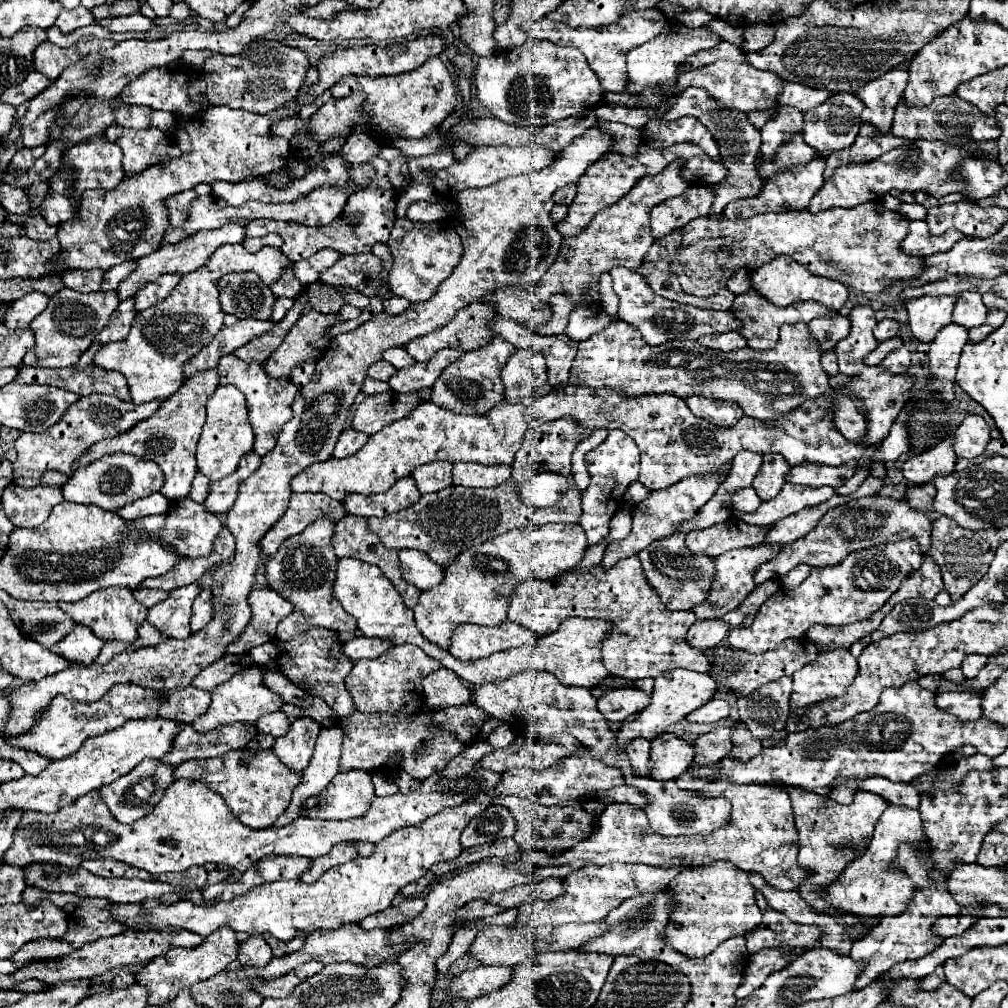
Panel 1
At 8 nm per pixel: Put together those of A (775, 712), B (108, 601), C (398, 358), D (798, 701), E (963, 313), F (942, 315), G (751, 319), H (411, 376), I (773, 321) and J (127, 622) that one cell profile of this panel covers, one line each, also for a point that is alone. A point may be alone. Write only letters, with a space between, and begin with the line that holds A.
A
B J
C
D
E
F
G I
H

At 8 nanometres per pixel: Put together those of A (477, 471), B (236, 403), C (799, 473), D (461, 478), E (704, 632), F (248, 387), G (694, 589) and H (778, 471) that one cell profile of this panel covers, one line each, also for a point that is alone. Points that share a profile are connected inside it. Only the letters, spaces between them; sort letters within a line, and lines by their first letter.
A D
B
C
E
F
G
H

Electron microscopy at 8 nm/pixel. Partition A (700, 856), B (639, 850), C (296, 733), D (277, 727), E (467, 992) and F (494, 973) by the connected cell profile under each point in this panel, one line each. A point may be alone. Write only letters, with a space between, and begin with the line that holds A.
A B
C
D
E F

